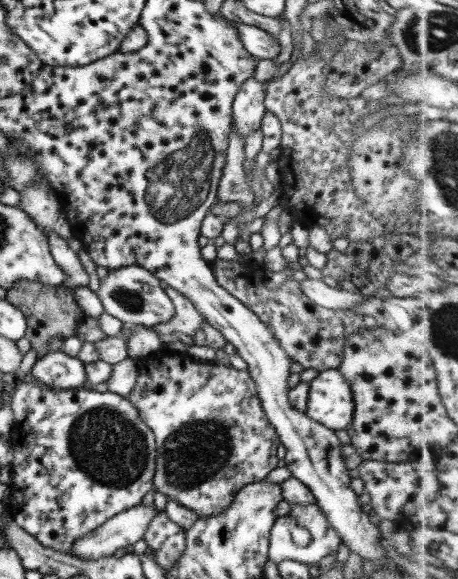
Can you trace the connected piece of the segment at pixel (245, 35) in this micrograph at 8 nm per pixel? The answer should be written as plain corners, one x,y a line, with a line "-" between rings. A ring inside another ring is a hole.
237,24
239,35
246,50
258,59
275,59
280,54
280,45
277,38
273,37
264,29
248,26
247,24

